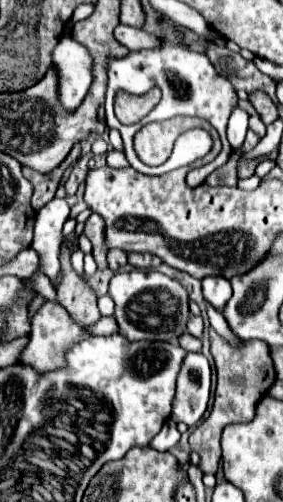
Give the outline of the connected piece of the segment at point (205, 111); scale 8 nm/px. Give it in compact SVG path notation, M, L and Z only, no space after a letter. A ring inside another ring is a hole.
M164 19L164 43L156 49L140 49L140 51L130 51L126 57L122 59L114 59L110 63L110 69L108 69L108 91L106 91L106 123L110 129L118 129L122 139L124 139L124 153L128 157L128 163L148 175L148 165L144 165L134 147L132 147L132 139L134 139L134 133L144 127L146 123L150 121L162 121L162 119L170 119L170 117L176 117L176 115L188 115L188 117L200 117L200 119L206 119L214 129L218 129L220 133L220 141L222 141L222 151L218 153L216 161L212 163L206 163L202 165L202 183L204 179L214 171L218 169L220 165L224 165L232 153L232 147L226 139L226 123L228 123L228 117L234 109L234 105L238 103L238 95L236 95L236 89L232 87L232 83L218 75L214 65L210 63L210 59L204 55L204 53L194 53L190 51L190 47L182 41L182 37L176 33L174 29L176 25L168 19ZM142 81L152 81L150 87L158 87L162 91L162 99L158 103L158 107L154 107L140 123L136 125L122 125L116 115L114 115L114 97L118 91L126 91L126 93L136 93L136 95L142 95Z

